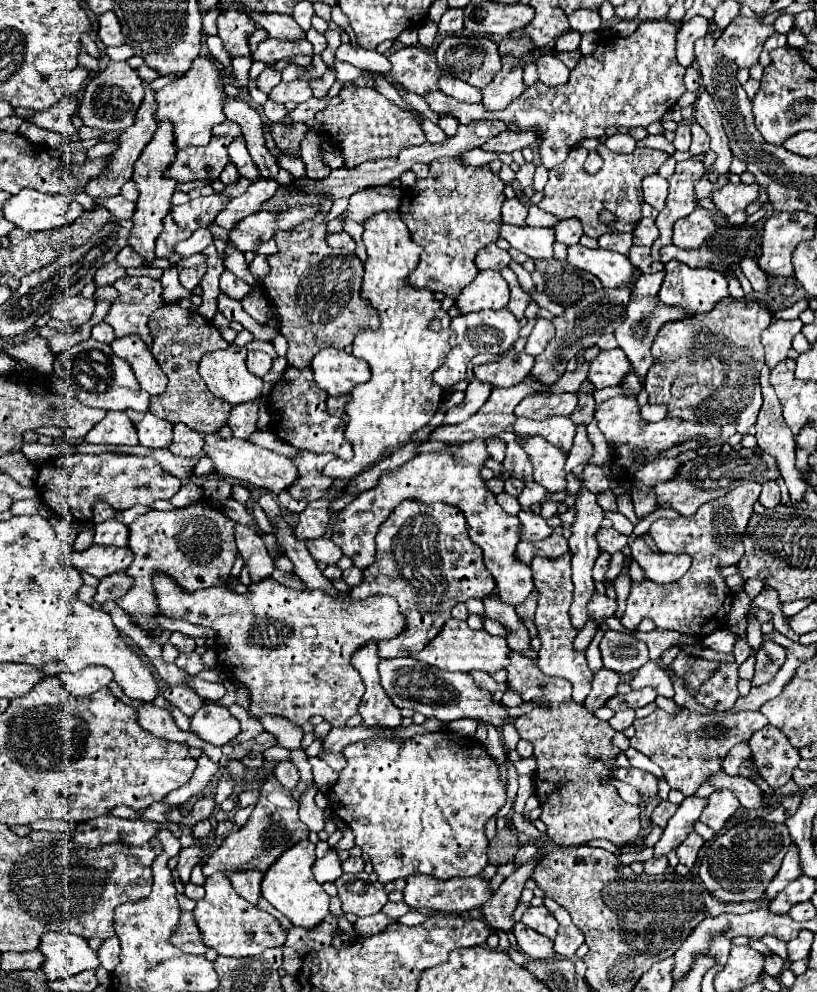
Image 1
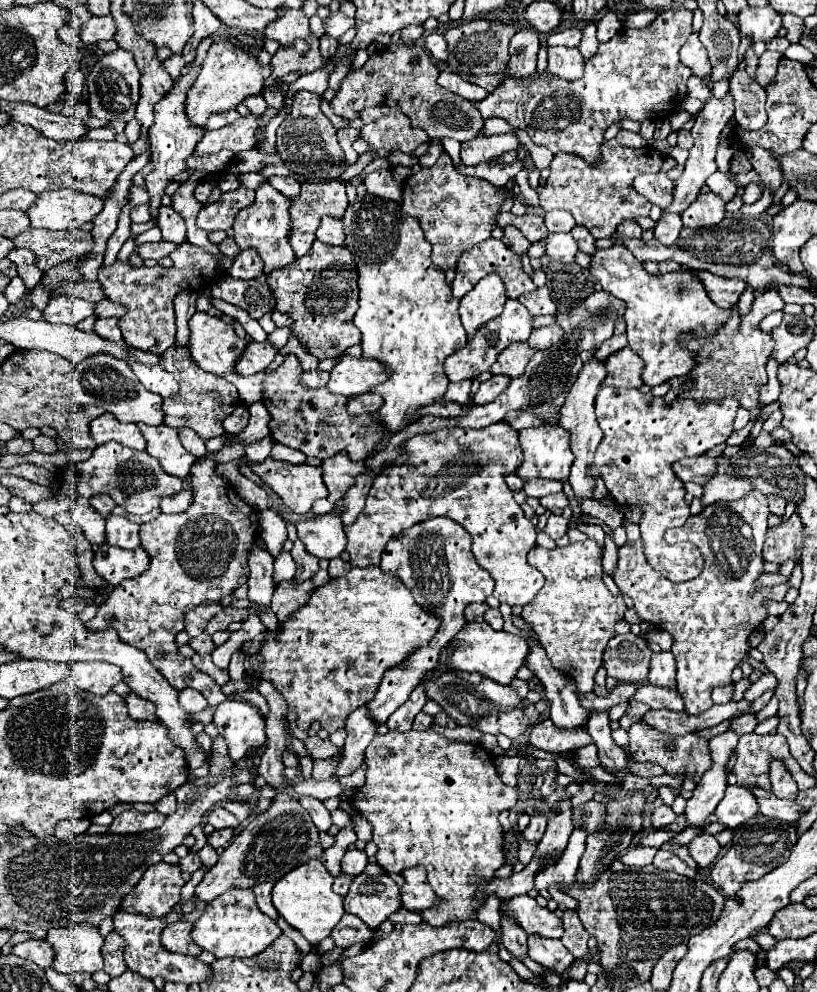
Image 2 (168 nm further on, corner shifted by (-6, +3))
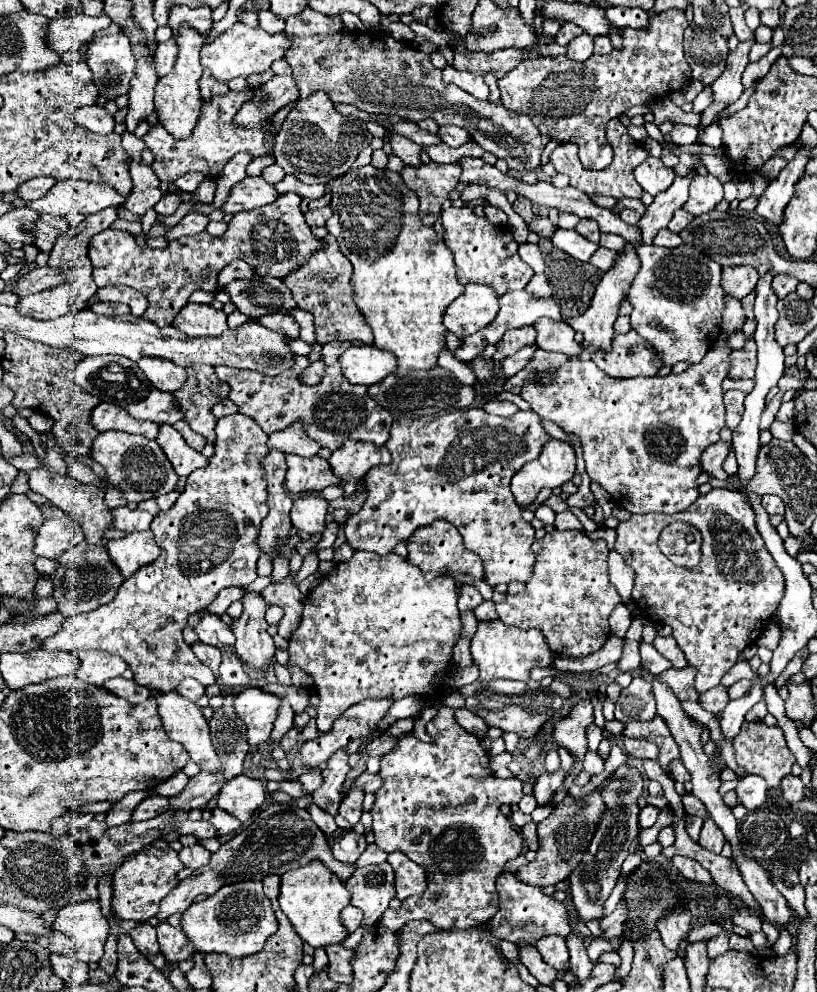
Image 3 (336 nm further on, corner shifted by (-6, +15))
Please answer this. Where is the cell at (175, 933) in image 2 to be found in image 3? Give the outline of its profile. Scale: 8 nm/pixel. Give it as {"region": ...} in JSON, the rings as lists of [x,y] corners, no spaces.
{"region":[[[160,922],[156,932],[158,932],[160,952],[168,962],[188,960],[194,954],[194,946],[190,944],[190,940],[182,928],[174,928],[168,922]]]}

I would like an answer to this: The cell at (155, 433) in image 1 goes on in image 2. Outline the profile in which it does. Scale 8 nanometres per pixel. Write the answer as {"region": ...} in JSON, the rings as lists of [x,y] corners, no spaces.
{"region":[[[138,424],[138,428],[142,430],[142,434],[148,442],[146,452],[152,454],[154,458],[158,458],[160,466],[168,474],[184,480],[196,458],[186,448],[182,448],[178,430],[174,430],[170,426],[146,426],[146,424]]]}

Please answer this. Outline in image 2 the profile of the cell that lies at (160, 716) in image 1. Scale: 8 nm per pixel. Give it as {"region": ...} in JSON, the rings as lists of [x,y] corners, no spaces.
{"region":[[[130,692],[130,694],[124,698],[124,702],[126,702],[126,708],[128,708],[128,712],[130,712],[130,716],[132,716],[134,720],[150,720],[150,722],[156,720],[154,704],[152,704],[152,702],[136,696],[134,692]]]}

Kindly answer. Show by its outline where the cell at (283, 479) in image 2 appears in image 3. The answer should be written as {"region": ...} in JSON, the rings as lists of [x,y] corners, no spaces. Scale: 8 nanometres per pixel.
{"region":[[[286,454],[286,462],[286,488],[294,494],[308,490],[320,492],[330,484],[340,484],[340,480],[336,480],[336,476],[332,474],[328,462],[320,456],[302,458],[296,454]]]}

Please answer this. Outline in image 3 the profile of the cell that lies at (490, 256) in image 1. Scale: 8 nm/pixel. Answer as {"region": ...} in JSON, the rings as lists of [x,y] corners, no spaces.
{"region":[[[448,208],[442,212],[442,226],[444,226],[444,242],[454,254],[456,274],[460,284],[476,282],[476,284],[490,284],[498,296],[508,290],[520,290],[516,286],[526,286],[532,278],[532,270],[520,260],[518,244],[512,238],[508,226],[494,226],[486,218],[478,218],[472,208]]]}

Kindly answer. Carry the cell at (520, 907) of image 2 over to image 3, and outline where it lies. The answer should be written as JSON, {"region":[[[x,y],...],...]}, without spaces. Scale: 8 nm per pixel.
{"region":[[[500,874],[496,880],[496,890],[500,896],[500,906],[496,916],[488,922],[488,930],[502,940],[510,940],[514,944],[536,944],[536,940],[558,934],[568,936],[570,924],[568,914],[560,902],[556,902],[552,896],[546,896],[536,886],[528,886],[520,880],[516,880],[514,874]]]}

